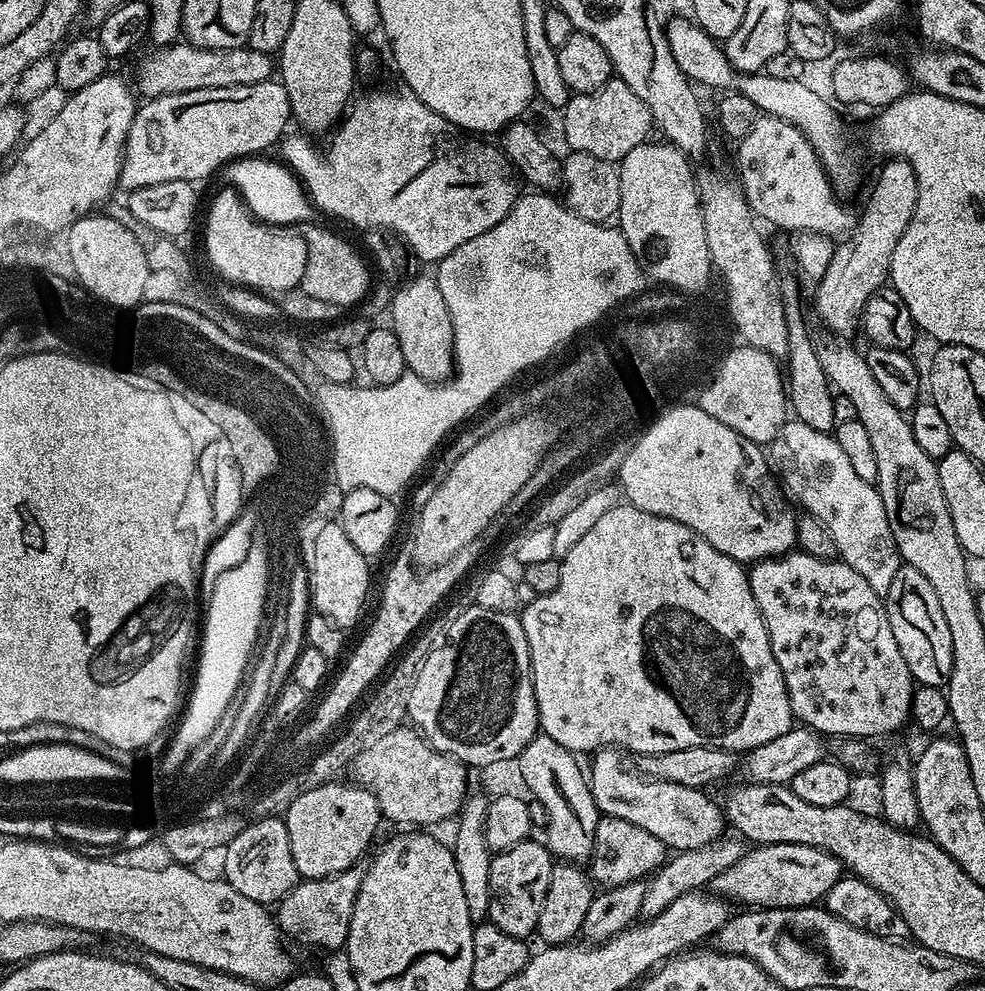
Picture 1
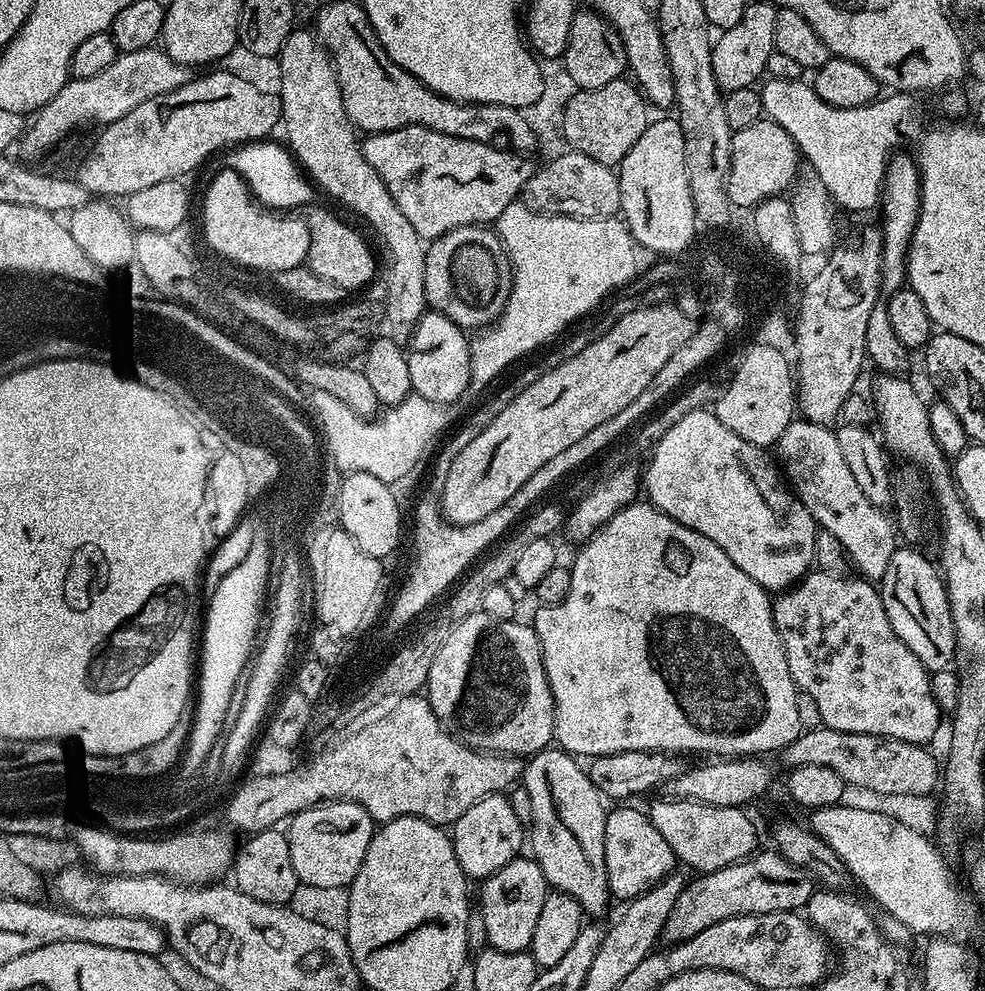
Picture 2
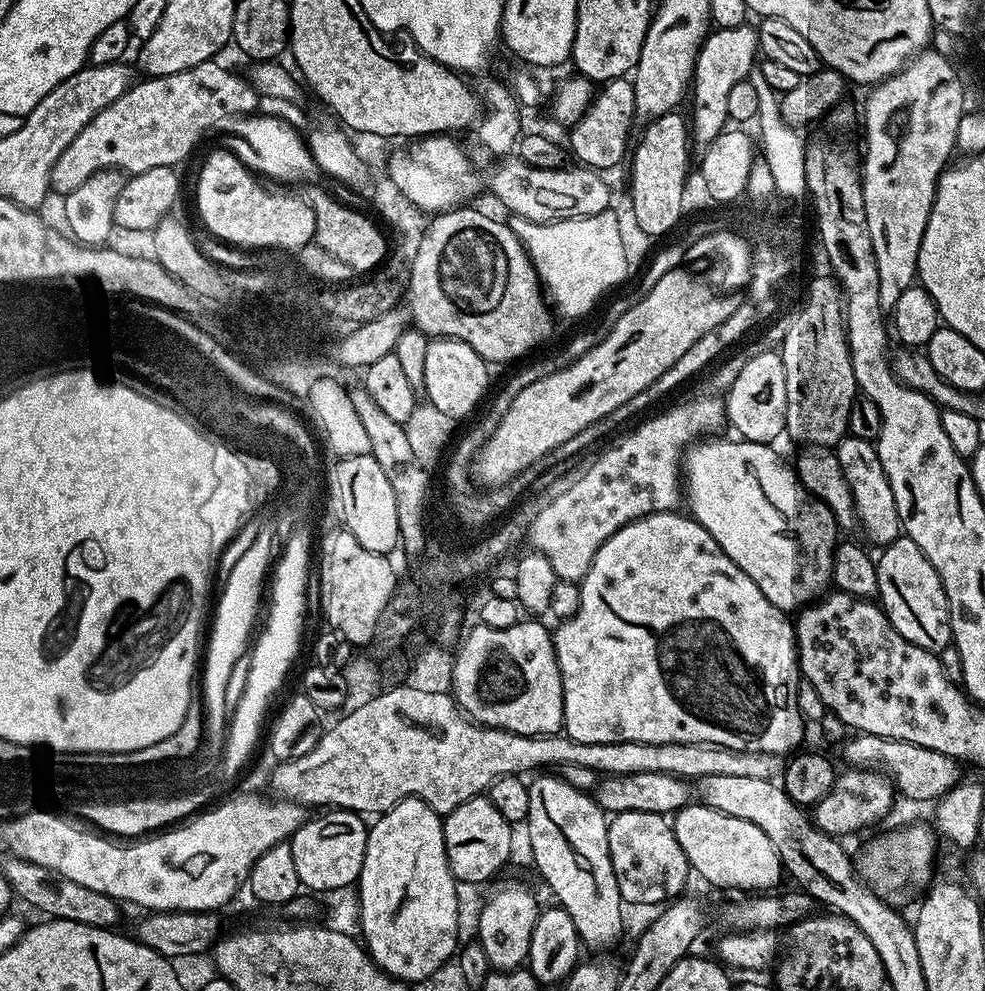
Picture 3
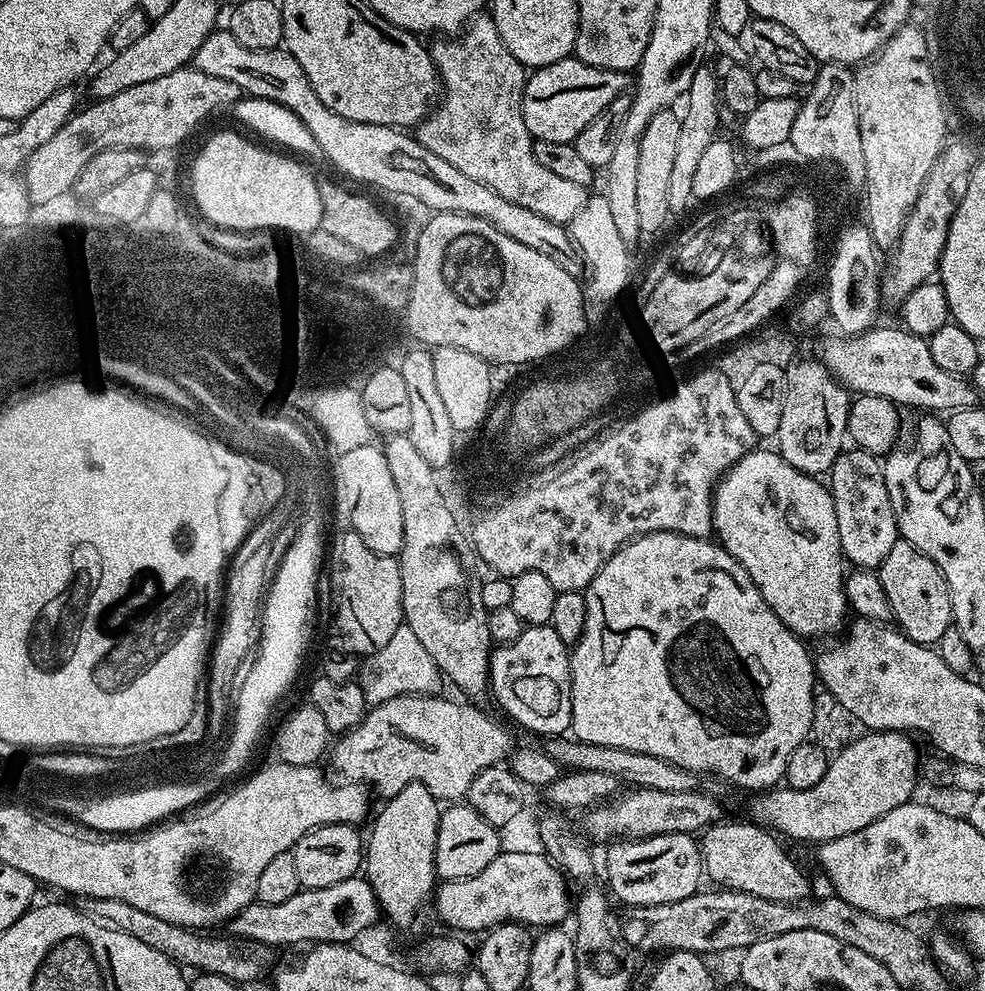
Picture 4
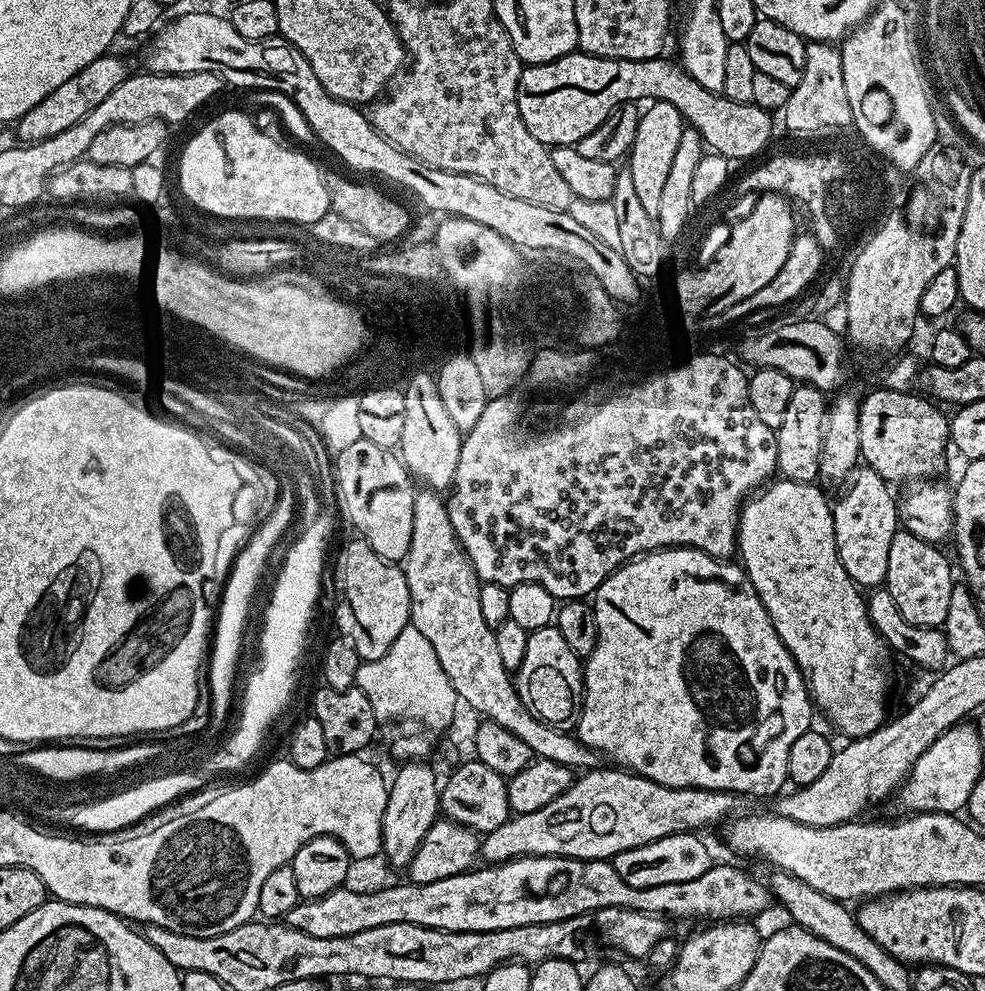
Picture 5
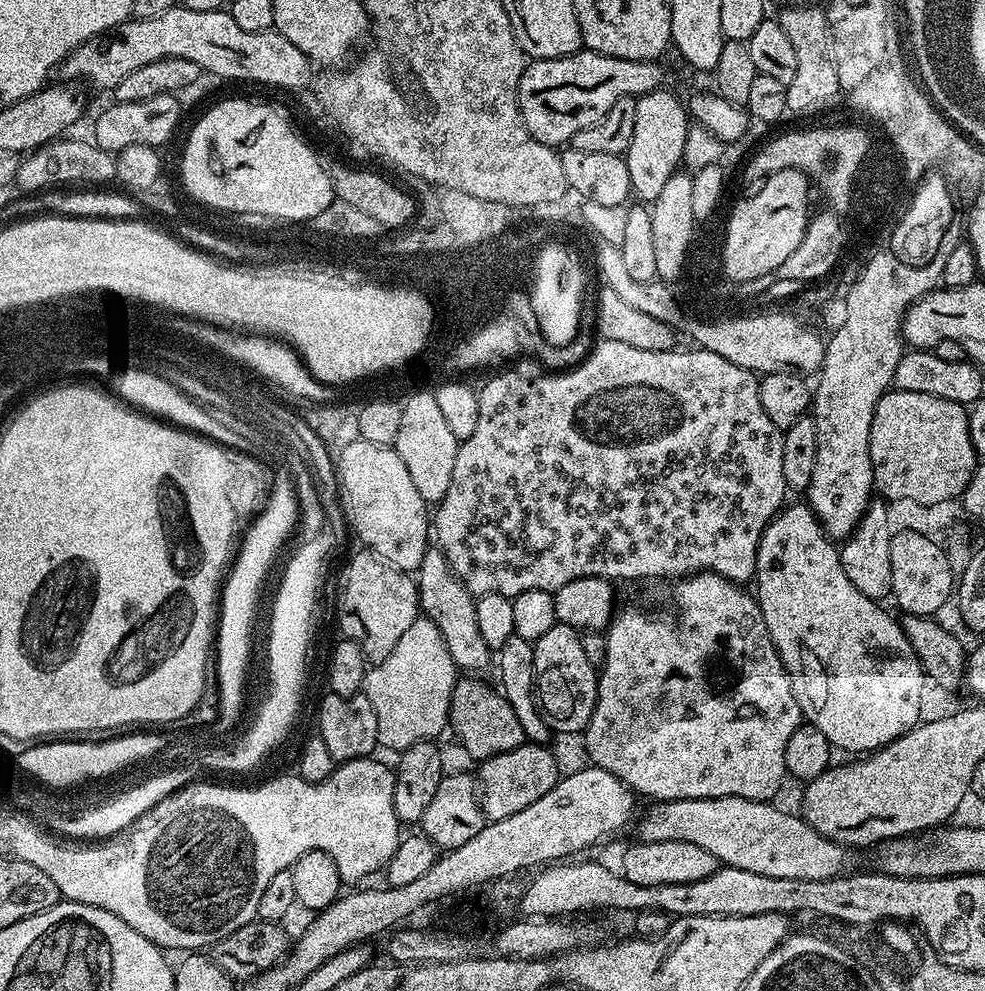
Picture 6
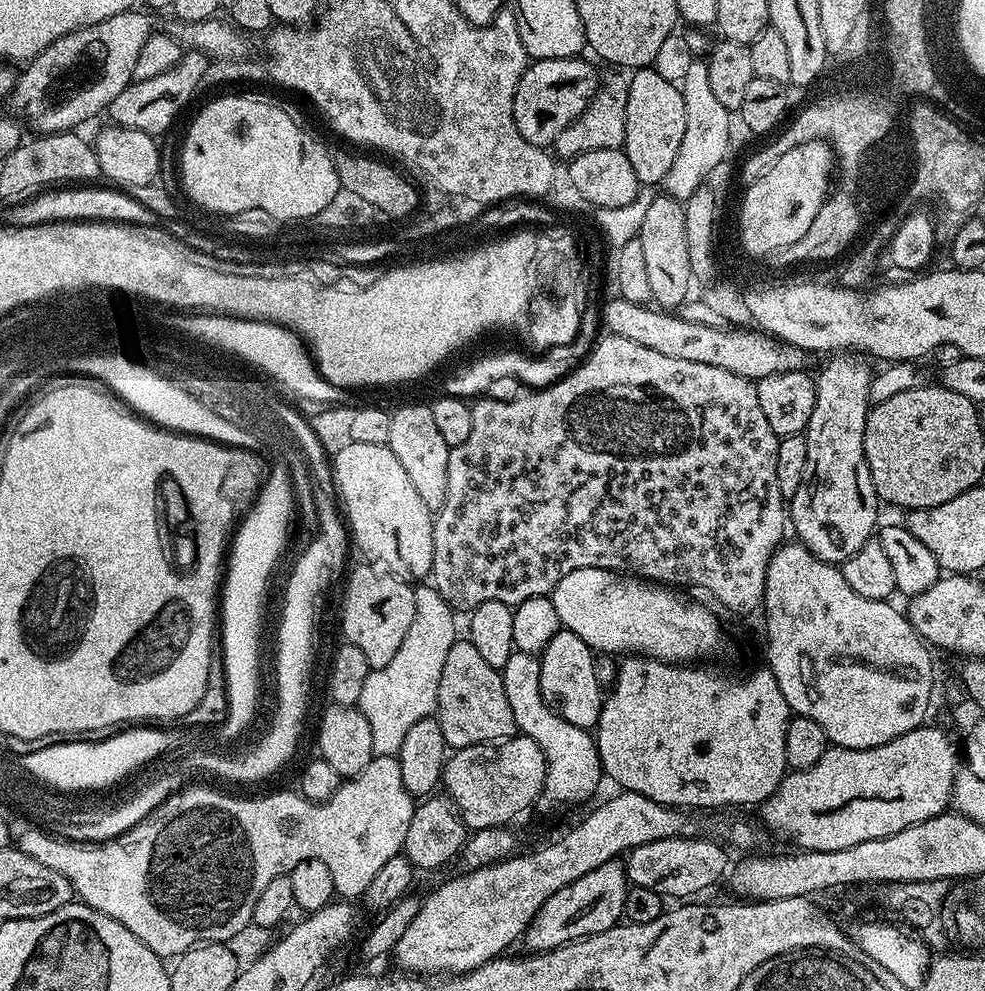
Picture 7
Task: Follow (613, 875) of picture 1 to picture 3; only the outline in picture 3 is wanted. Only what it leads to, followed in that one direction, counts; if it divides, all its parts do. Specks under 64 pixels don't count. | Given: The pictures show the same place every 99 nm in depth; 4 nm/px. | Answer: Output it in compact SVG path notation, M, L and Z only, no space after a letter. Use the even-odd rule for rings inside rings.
M653 812L615 813L608 821L608 837L610 862L614 866L618 890L625 905L660 906L683 893L680 891L690 877L690 869L668 816L659 816Z

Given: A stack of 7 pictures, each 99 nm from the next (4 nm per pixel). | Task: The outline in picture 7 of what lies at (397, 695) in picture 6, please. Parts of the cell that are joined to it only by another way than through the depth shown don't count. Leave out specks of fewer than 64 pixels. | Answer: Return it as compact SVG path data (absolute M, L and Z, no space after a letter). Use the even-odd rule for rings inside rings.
M424 582L414 594L414 622L398 654L394 654L386 666L369 671L362 686L359 709L370 722L370 734L374 738L374 753L377 756L396 756L402 746L402 738L416 722L429 719L435 713L438 698L438 682L442 682L442 666L446 666L446 654L458 638L457 613L438 594L431 583Z

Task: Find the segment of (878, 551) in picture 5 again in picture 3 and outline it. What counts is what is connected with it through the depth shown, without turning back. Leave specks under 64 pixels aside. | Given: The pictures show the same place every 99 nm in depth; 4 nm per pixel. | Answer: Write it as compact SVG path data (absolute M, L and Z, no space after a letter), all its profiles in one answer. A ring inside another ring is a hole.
M848 434L835 445L834 453L853 496L855 523L858 528L861 528L877 546L892 544L902 535L902 529L898 518L898 506L894 506L894 494L890 491L890 478L886 478L886 470L882 470L882 461L878 459L875 443Z

